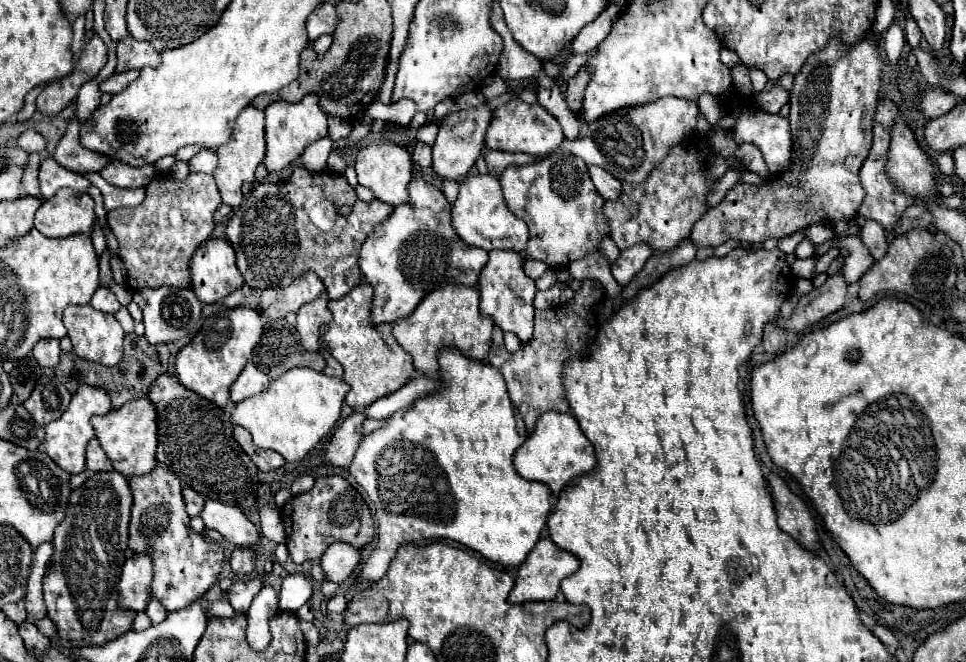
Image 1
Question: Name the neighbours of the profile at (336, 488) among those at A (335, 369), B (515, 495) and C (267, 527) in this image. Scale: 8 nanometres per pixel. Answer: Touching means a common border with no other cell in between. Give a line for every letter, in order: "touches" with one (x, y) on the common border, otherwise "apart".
A: apart
B: touches (376, 525)
C: touches (286, 526)

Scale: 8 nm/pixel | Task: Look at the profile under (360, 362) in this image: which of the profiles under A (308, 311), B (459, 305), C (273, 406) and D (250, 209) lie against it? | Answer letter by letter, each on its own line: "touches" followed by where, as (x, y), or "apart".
A: touches (326, 323)
B: touches (401, 346)
C: touches (348, 389)
D: touches (347, 292)

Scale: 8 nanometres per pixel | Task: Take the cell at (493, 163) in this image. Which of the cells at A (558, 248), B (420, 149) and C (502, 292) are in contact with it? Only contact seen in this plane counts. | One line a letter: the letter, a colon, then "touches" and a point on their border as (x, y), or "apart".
A: touches (520, 164)
B: apart
C: apart

